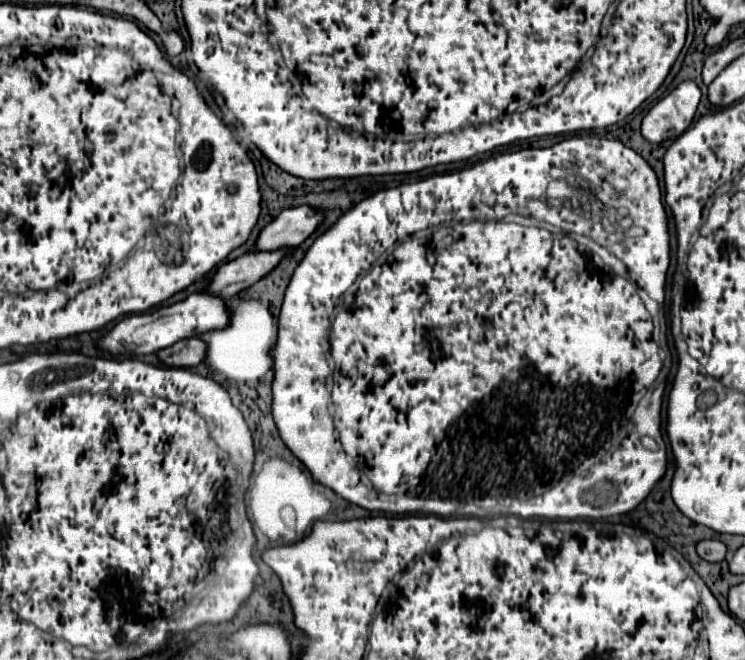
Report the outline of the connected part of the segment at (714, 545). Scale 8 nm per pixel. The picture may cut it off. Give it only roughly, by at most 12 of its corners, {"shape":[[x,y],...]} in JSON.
{"shape":[[719,540],[697,542],[697,554],[707,562],[725,558],[725,544]]}

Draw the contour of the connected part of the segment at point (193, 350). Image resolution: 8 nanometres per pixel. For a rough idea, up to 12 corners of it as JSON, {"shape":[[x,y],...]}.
{"shape":[[199,338],[179,340],[157,352],[165,366],[193,368],[205,356]]}

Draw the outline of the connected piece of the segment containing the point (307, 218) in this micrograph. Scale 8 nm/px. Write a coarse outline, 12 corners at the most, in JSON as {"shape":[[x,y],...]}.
{"shape":[[309,206],[283,210],[253,252],[299,246],[323,220]]}

